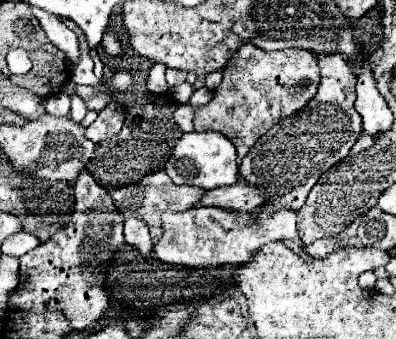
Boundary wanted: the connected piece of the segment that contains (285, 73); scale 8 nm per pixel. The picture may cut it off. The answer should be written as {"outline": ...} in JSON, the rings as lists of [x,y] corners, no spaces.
{"outline":[[[242,45],[238,49],[236,57],[232,57],[232,61],[228,61],[228,65],[222,69],[222,83],[214,89],[214,99],[208,105],[194,109],[194,131],[198,131],[198,133],[218,131],[218,133],[226,135],[238,151],[238,161],[242,161],[246,157],[246,153],[250,151],[250,147],[272,125],[276,125],[280,119],[300,111],[316,95],[318,83],[320,83],[318,75],[320,75],[318,61],[316,61],[316,55],[310,51],[302,51],[302,49],[264,51],[264,49],[258,49],[256,45]]]}

